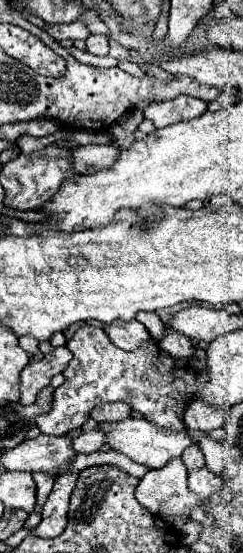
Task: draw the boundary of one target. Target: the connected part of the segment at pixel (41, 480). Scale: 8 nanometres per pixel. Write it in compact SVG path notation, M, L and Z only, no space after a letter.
M35 472L32 474L33 480L36 484L36 505L35 511L41 513L43 506L53 488L54 477L41 472Z

